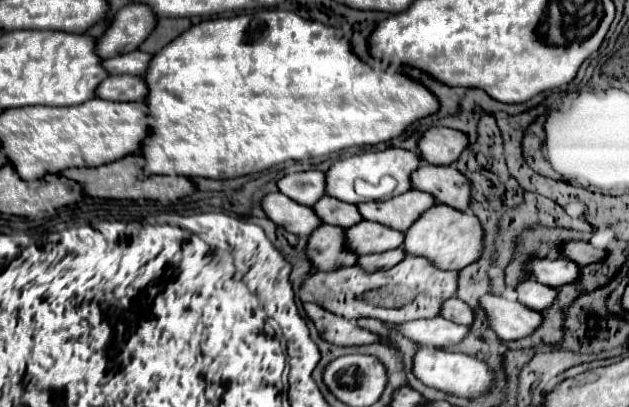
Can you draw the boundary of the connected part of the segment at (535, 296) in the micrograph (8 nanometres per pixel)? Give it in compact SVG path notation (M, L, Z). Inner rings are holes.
M520 283L516 291L518 291L518 301L534 311L548 309L558 297L558 291L554 287L544 287L542 283Z

